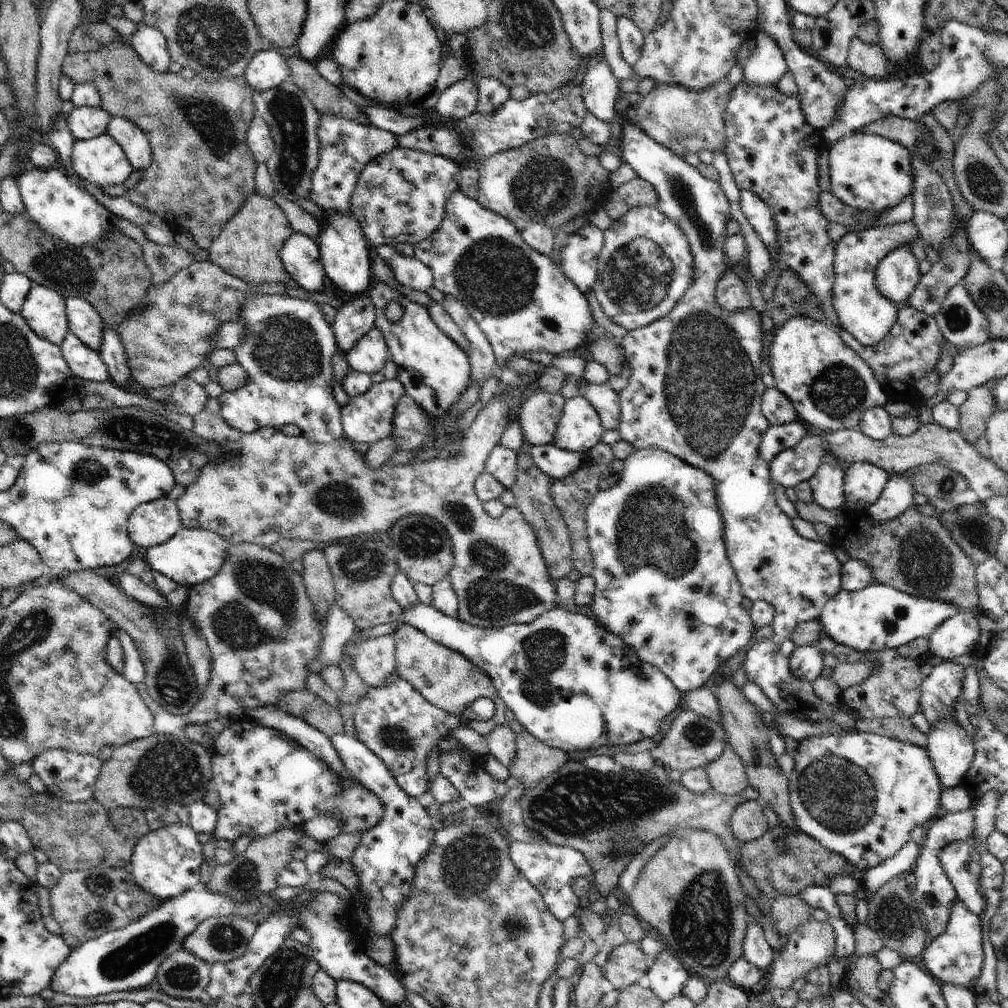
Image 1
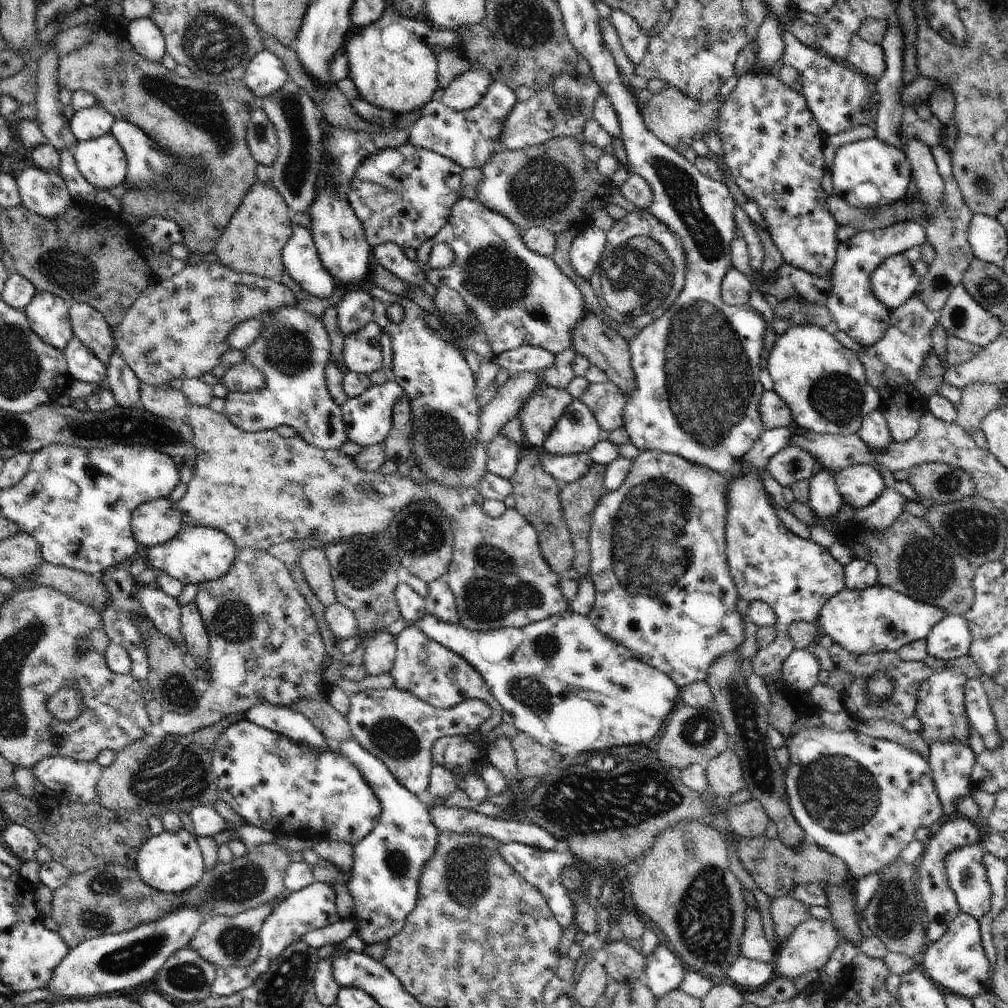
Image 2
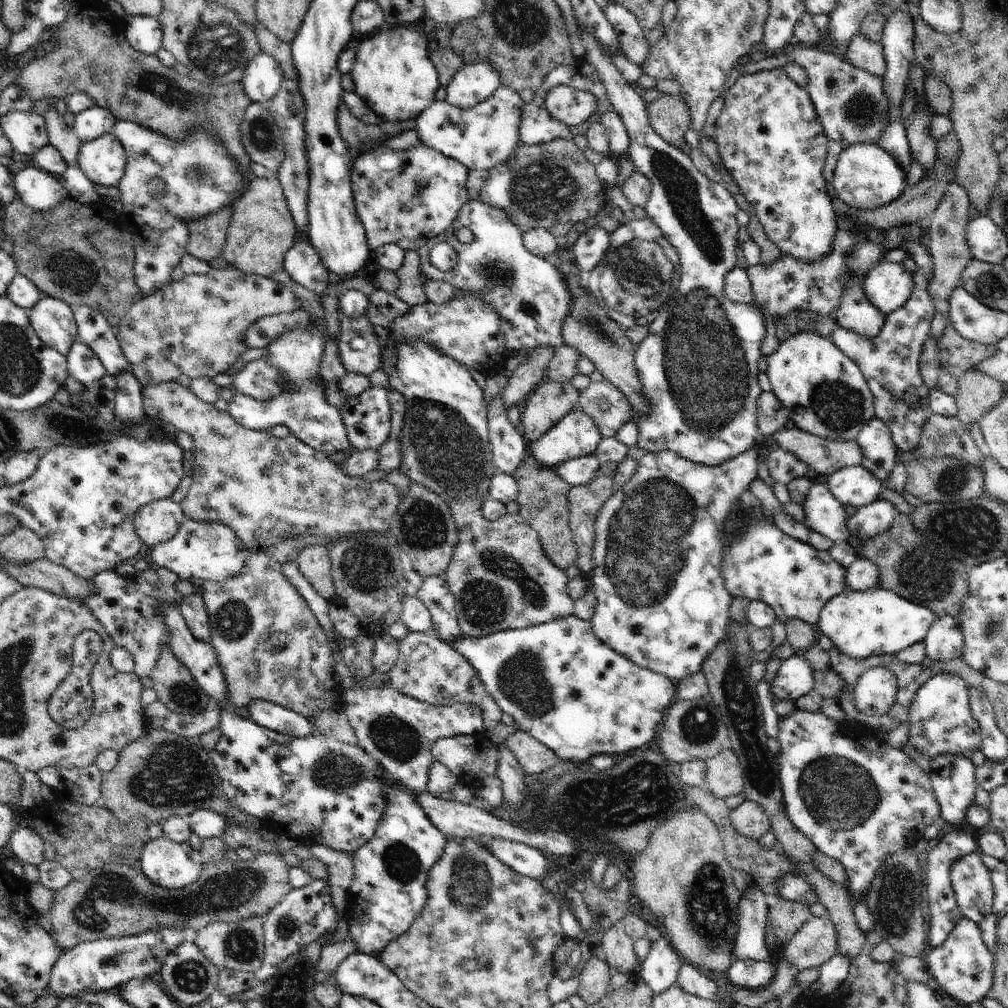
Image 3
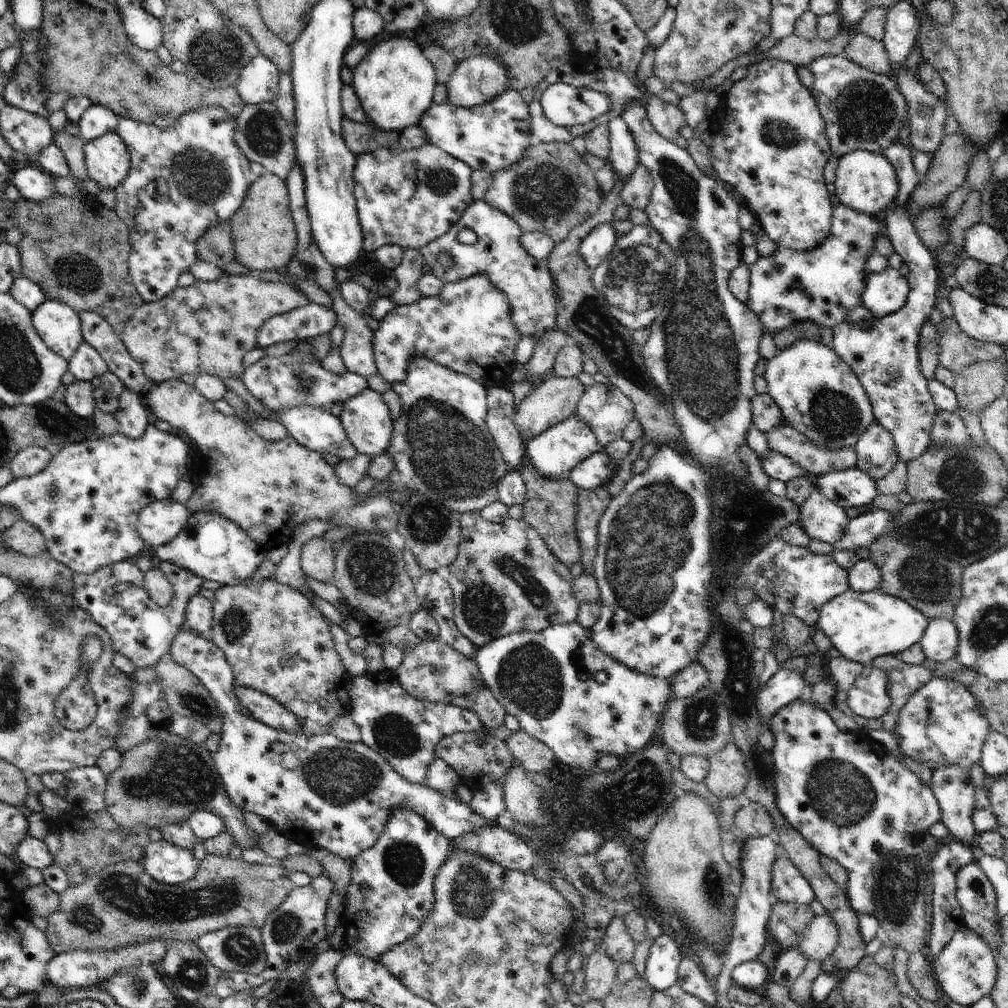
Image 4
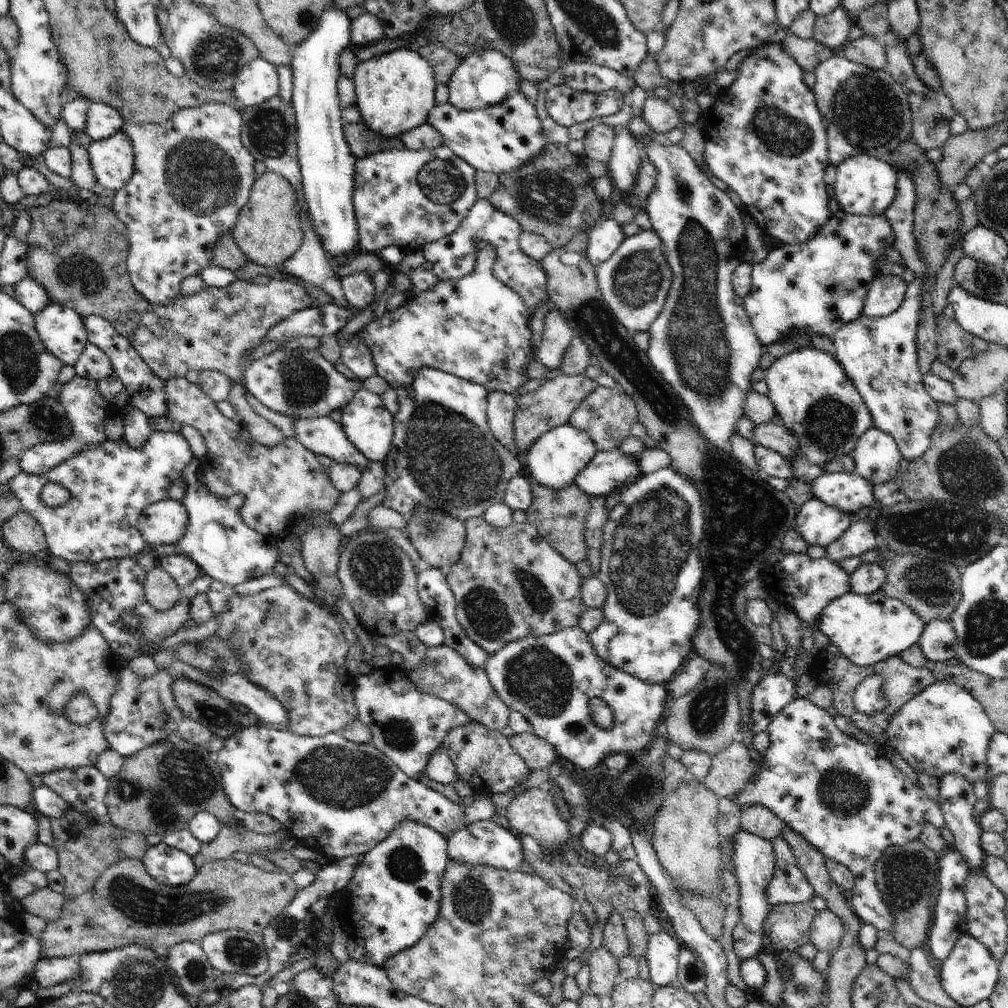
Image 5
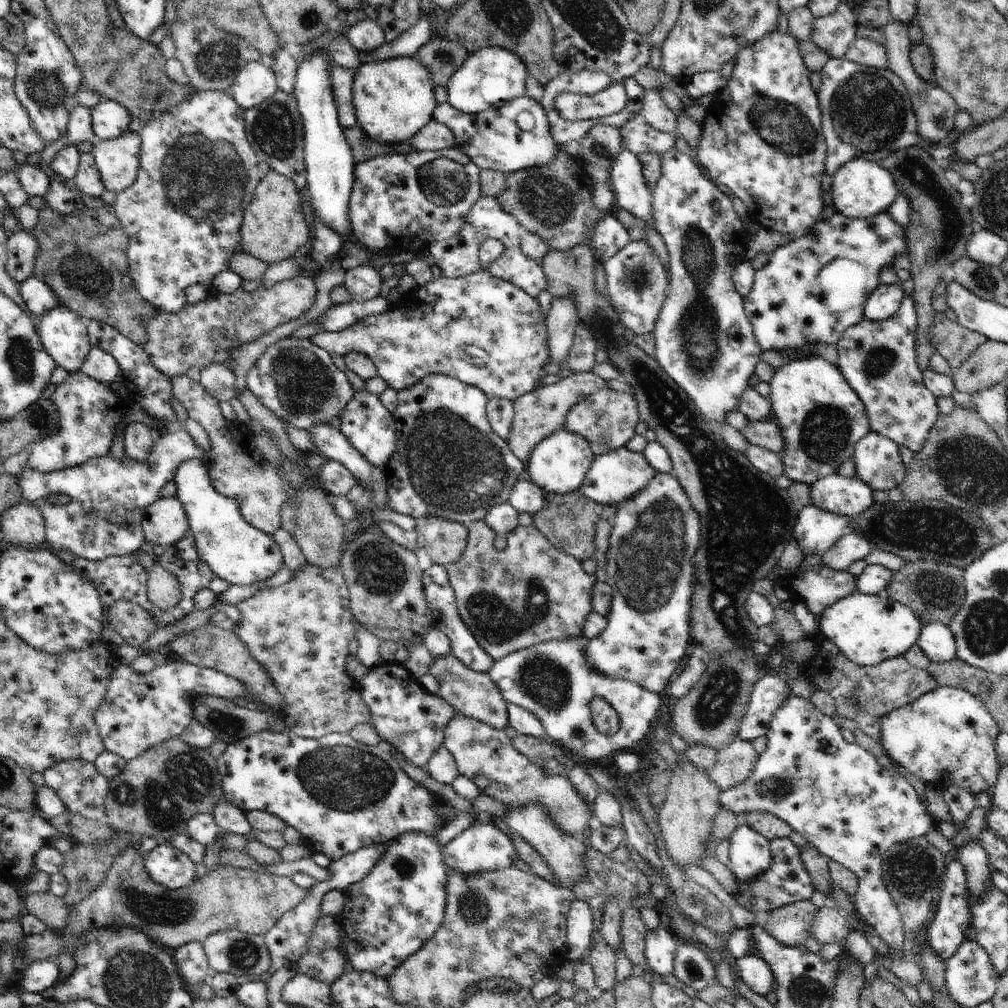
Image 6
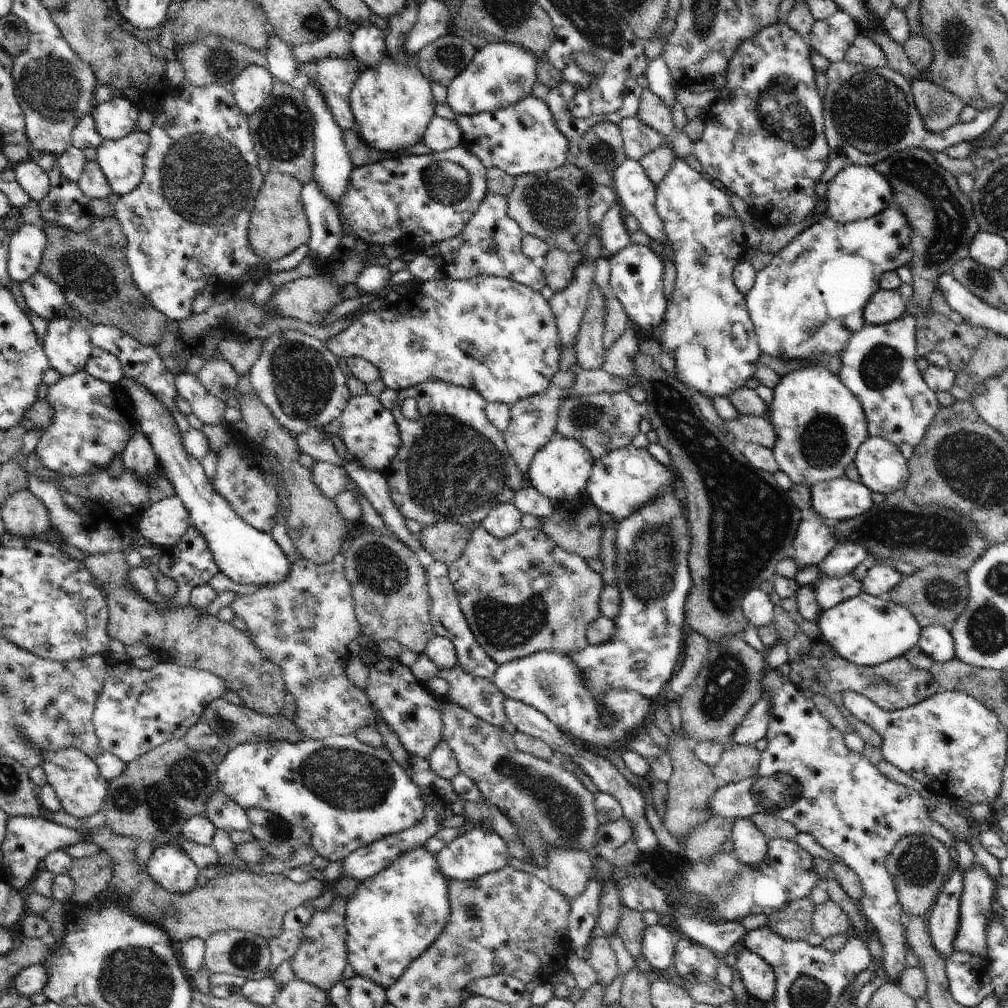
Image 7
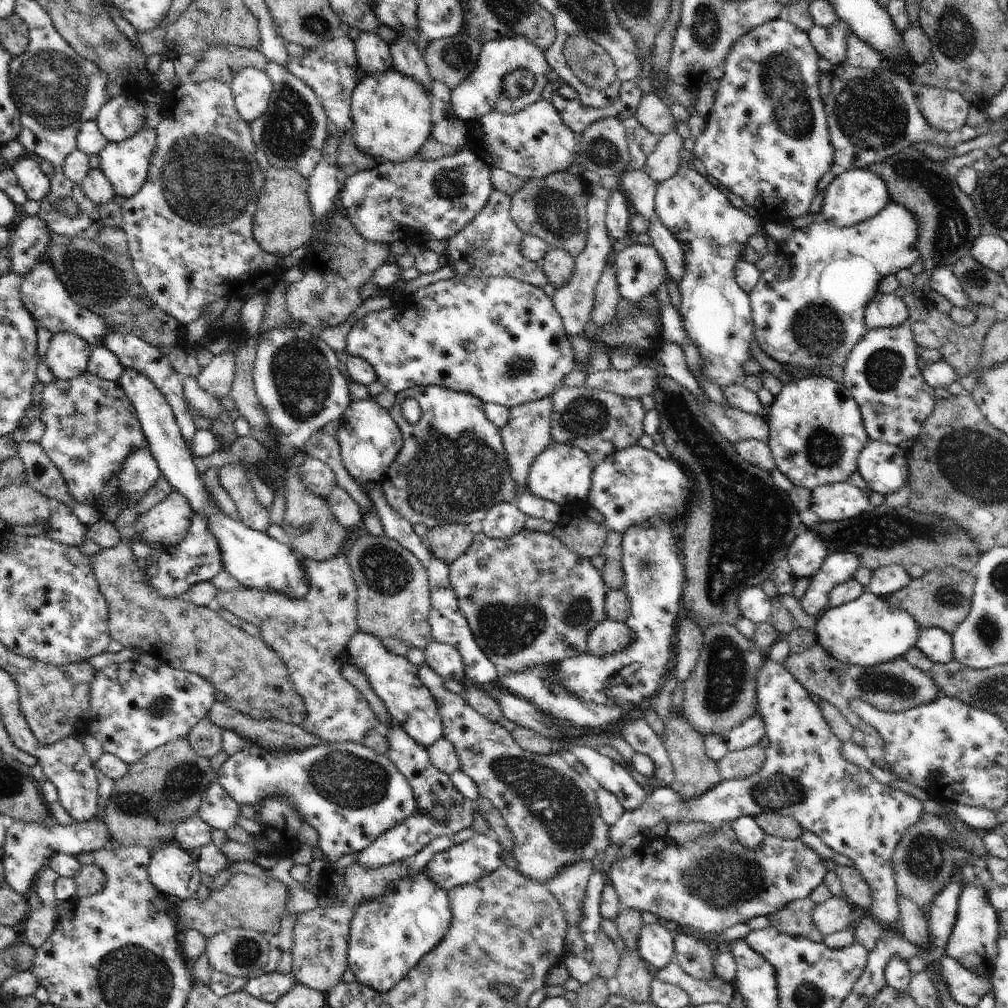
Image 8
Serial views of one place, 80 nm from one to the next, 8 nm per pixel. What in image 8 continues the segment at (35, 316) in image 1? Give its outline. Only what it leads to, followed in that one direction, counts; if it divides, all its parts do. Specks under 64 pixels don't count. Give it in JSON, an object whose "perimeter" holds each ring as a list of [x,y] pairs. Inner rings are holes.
{"perimeter":[[[58,333],[51,338],[44,364],[59,381],[75,379],[87,372],[92,351],[93,348],[79,336]]]}

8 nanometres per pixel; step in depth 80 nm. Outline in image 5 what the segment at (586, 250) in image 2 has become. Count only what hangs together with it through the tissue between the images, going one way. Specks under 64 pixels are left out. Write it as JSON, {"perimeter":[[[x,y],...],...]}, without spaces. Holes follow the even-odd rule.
{"perimeter":[[[611,217],[596,222],[588,233],[587,257],[596,268],[608,261],[627,237],[621,224]]]}

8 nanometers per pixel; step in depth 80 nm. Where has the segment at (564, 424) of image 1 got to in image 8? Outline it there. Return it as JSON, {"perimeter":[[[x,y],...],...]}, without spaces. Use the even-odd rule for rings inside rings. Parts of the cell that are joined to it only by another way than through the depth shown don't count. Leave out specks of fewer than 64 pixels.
{"perimeter":[[[553,443],[532,463],[527,476],[527,491],[535,497],[555,502],[564,509],[578,508],[587,503],[594,467],[590,457],[578,447]]]}

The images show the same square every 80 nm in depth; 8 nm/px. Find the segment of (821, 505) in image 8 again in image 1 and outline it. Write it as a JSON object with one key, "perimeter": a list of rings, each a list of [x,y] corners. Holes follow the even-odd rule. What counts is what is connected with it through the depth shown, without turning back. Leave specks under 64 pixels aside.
{"perimeter":[[[857,462],[846,467],[843,491],[846,506],[854,510],[871,507],[889,481],[889,474],[871,462]]]}

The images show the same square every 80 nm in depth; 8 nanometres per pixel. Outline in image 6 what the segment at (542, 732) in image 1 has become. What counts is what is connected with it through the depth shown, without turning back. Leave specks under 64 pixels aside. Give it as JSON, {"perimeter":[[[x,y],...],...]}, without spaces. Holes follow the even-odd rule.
{"perimeter":[[[584,636],[568,641],[552,639],[495,661],[487,672],[508,703],[526,707],[536,714],[560,752],[574,756],[584,766],[614,752],[637,751],[648,742],[650,723],[663,701],[663,694],[653,693],[620,677],[608,678],[590,669],[585,659],[586,644]],[[596,697],[604,698],[619,714],[619,727],[613,735],[602,734],[594,726],[589,704]]]}

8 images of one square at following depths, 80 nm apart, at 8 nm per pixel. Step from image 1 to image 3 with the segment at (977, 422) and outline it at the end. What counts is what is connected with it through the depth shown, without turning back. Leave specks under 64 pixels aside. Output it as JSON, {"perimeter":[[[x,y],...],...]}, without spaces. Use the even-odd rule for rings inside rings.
{"perimeter":[[[968,370],[958,380],[957,418],[966,428],[979,422],[1002,398],[1006,387],[980,370]]]}

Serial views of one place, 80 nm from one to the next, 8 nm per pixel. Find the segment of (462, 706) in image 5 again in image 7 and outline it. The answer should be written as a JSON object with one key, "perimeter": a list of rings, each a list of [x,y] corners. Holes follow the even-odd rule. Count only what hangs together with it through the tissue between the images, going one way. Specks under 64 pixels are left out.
{"perimeter":[[[462,667],[442,669],[439,676],[450,684],[448,698],[468,709],[475,717],[502,727],[508,720],[504,710],[506,695],[490,679],[474,677]]]}

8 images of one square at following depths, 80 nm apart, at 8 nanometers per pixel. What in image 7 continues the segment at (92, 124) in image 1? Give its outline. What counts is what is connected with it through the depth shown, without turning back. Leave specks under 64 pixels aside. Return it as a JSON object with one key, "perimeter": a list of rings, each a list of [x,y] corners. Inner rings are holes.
{"perimeter":[[[114,96],[112,100],[99,104],[92,115],[103,139],[118,140],[135,130],[140,113],[140,107],[128,97]]]}

